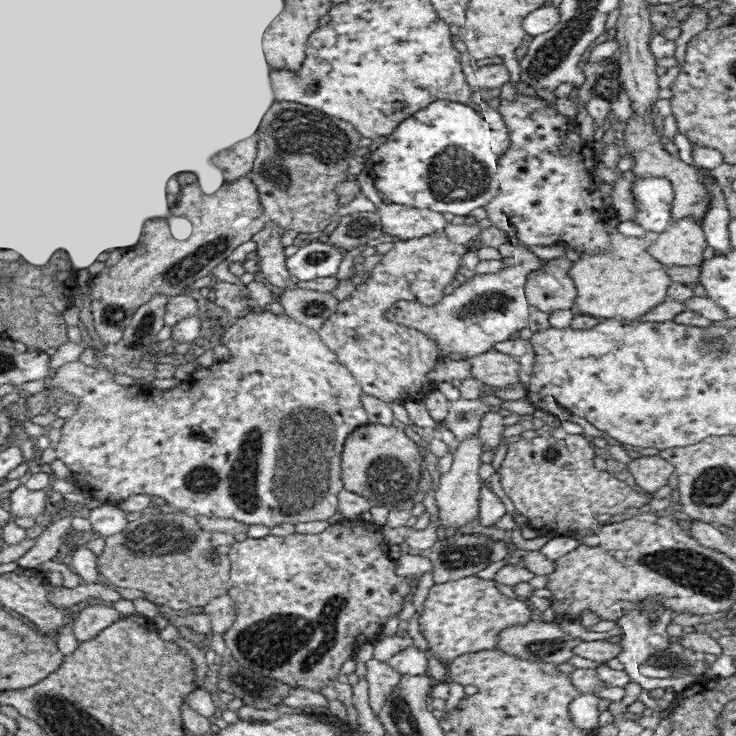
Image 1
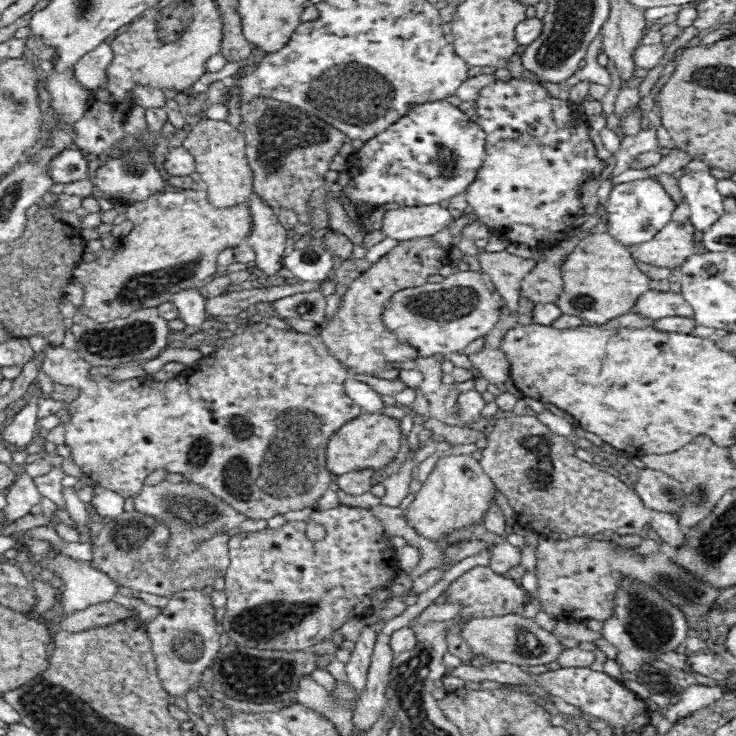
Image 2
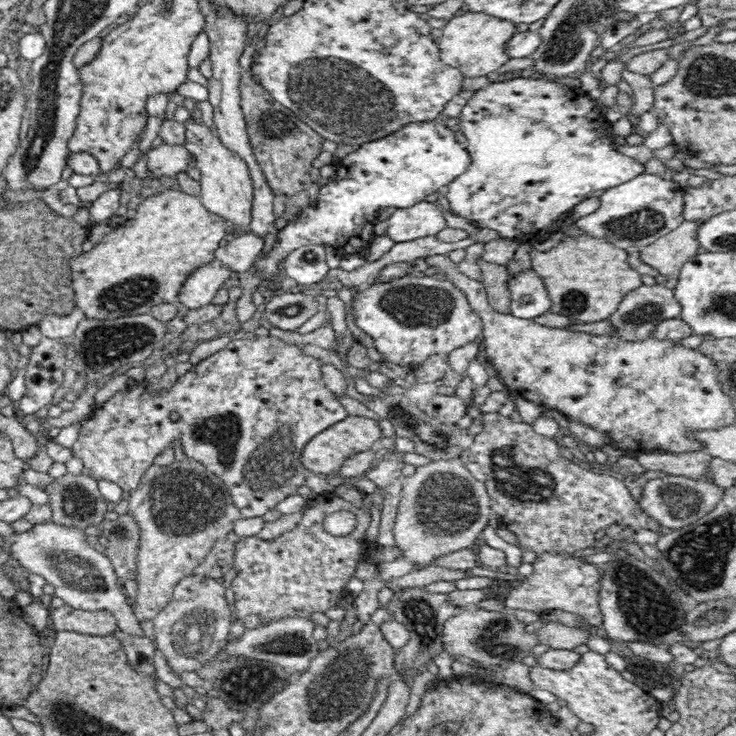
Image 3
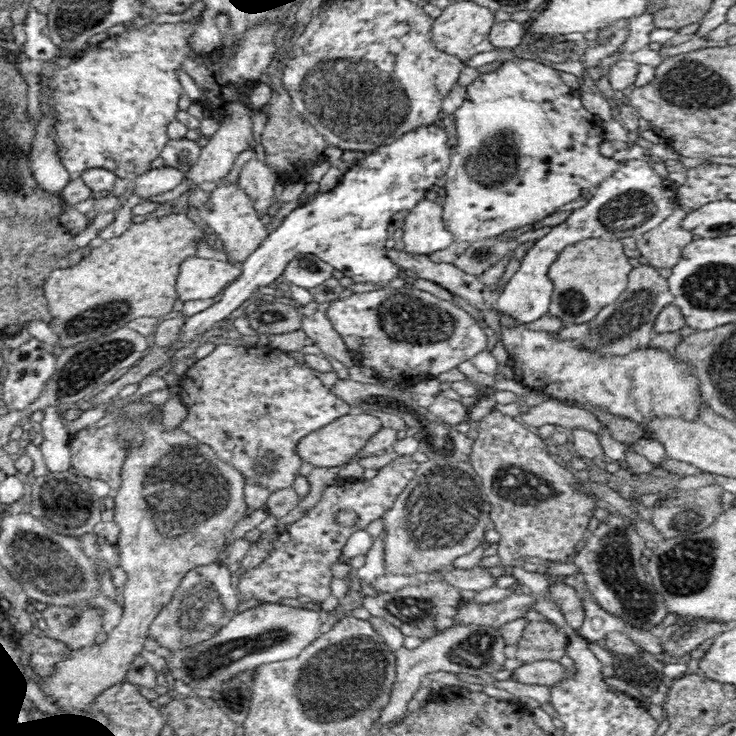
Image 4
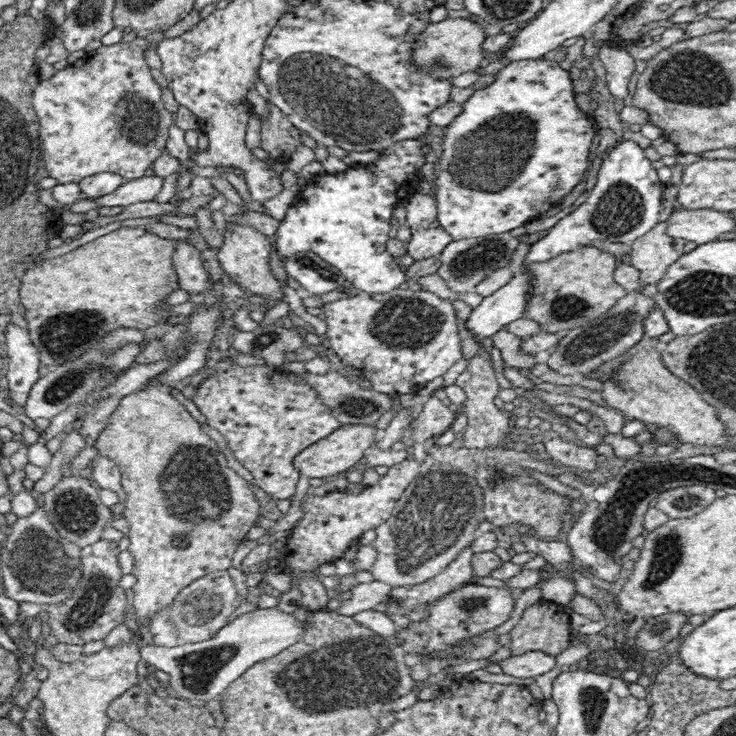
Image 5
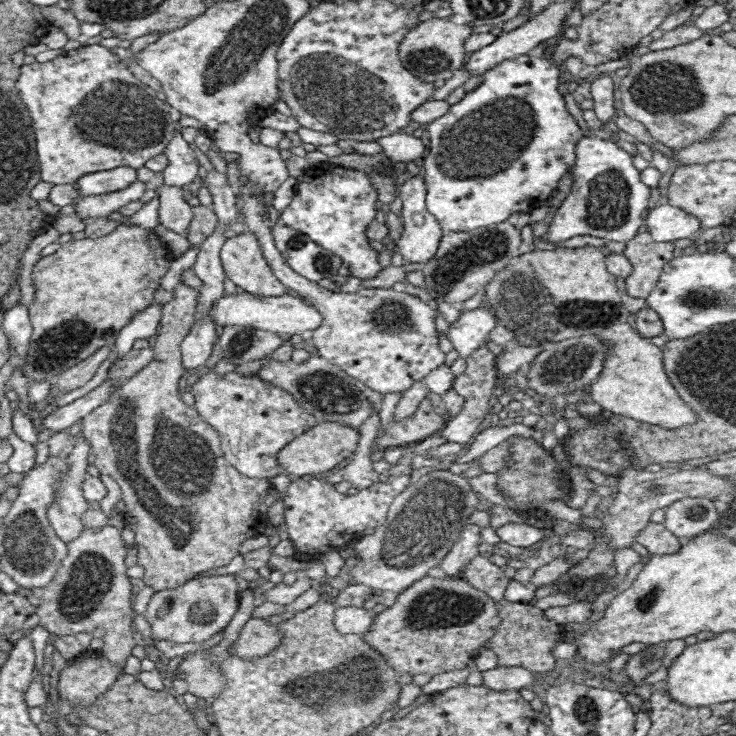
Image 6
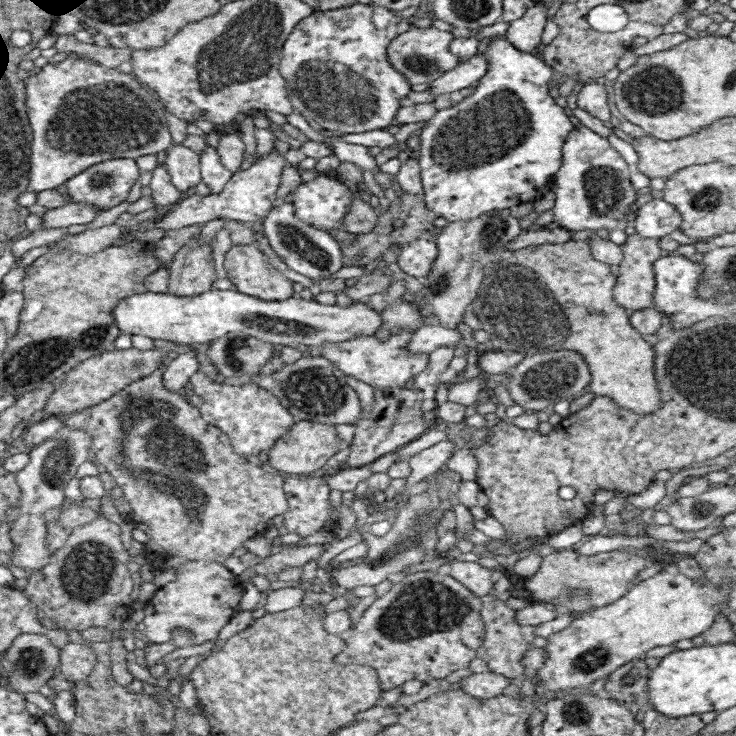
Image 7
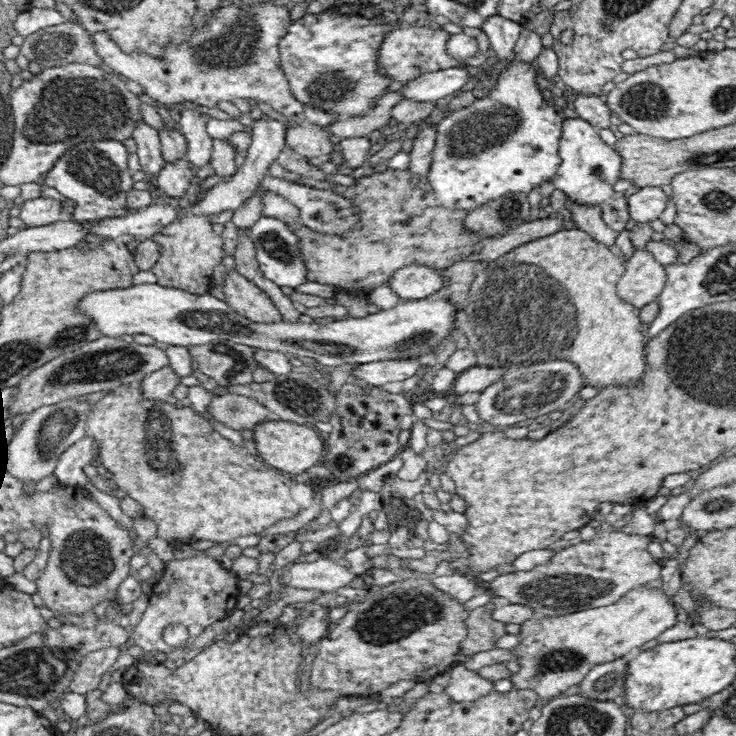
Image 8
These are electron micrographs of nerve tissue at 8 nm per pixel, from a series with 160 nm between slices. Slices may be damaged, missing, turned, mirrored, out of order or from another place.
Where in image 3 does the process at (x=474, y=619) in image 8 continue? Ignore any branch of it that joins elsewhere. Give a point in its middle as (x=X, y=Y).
(x=558, y=637)

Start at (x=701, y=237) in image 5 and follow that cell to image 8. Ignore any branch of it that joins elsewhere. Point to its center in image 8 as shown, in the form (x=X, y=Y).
(x=648, y=202)

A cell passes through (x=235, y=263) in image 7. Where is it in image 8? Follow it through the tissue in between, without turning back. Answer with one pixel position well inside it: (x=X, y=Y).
(x=243, y=297)

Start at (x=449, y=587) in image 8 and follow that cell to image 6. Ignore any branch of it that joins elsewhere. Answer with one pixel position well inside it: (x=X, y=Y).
(x=480, y=574)

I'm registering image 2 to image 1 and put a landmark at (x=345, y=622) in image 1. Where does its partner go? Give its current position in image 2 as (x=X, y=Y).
(x=347, y=605)

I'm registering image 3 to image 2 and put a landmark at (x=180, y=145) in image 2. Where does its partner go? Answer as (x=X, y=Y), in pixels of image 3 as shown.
(x=177, y=139)

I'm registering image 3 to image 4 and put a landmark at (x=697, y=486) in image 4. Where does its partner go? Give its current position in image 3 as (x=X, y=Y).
(x=699, y=477)

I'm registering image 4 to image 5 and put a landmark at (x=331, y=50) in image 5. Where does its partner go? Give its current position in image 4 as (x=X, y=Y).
(x=349, y=53)

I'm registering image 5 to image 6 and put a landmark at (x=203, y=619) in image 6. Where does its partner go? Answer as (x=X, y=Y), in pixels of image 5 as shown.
(x=203, y=618)

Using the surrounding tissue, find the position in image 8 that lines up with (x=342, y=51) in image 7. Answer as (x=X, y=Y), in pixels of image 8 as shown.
(x=345, y=43)

